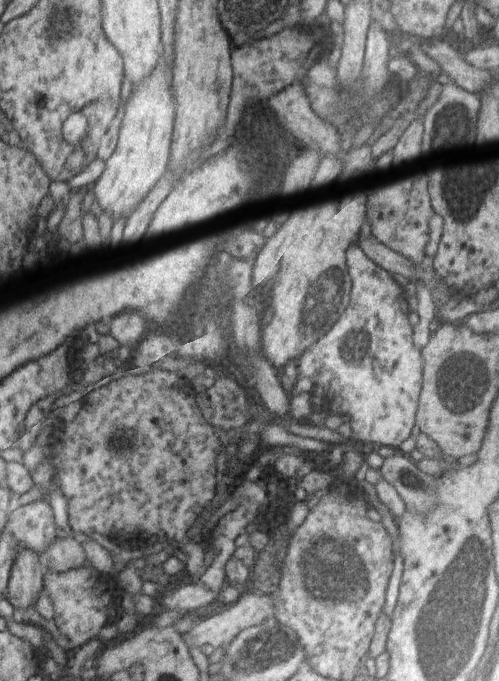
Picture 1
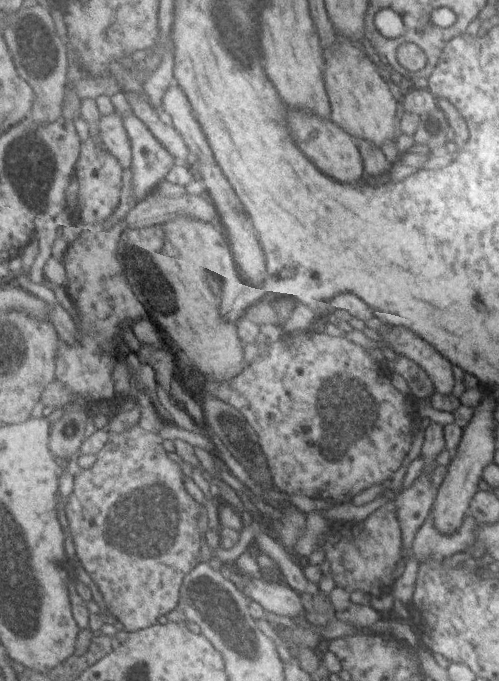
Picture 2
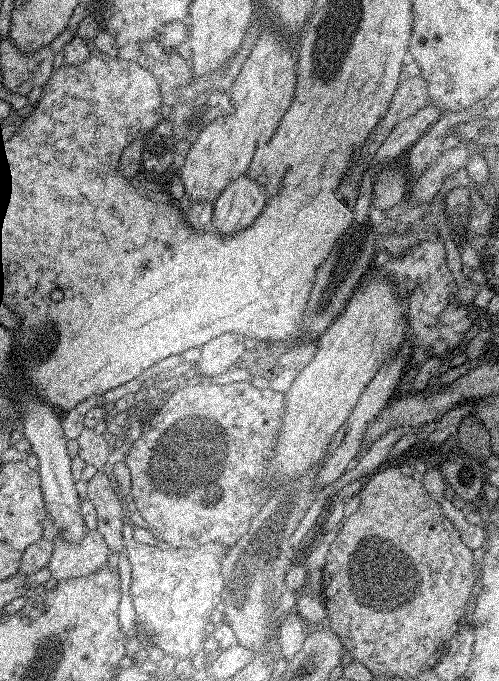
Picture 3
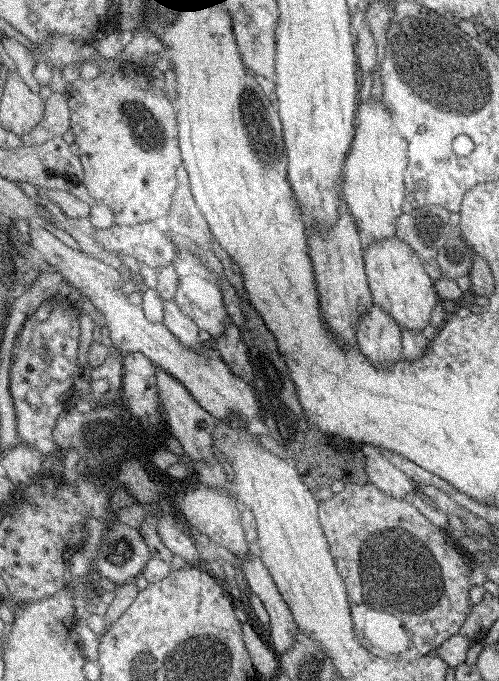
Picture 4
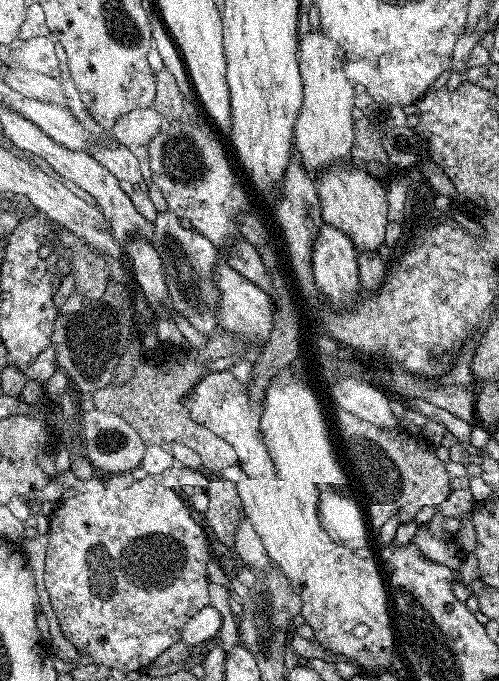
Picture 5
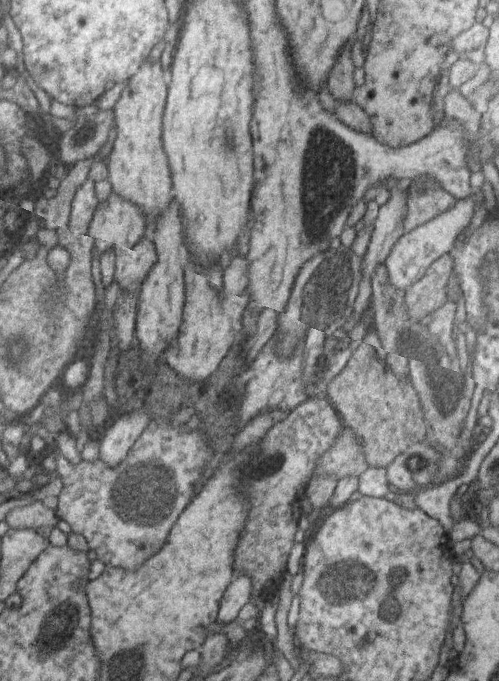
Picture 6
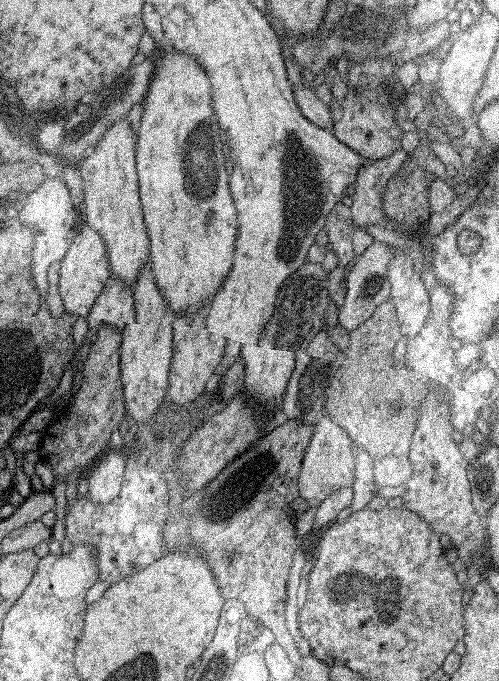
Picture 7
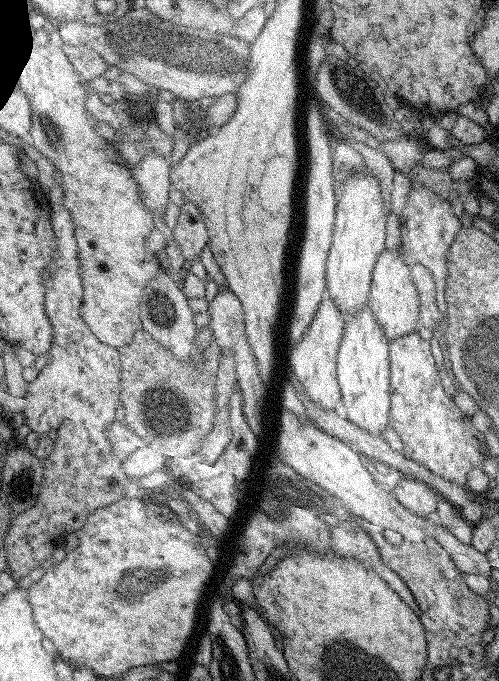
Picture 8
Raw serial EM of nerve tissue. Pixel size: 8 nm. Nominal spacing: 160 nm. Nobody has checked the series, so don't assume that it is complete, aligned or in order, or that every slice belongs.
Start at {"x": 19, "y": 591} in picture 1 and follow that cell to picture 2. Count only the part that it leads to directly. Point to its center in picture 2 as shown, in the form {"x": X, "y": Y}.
{"x": 476, "y": 449}

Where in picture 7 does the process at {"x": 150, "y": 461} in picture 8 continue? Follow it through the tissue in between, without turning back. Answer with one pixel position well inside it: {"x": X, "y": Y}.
{"x": 390, "y": 471}

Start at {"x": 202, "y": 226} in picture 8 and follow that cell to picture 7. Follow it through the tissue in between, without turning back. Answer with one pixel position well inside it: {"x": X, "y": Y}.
{"x": 339, "y": 222}

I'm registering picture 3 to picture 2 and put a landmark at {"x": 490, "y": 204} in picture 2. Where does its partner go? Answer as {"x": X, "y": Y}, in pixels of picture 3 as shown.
{"x": 93, "y": 233}

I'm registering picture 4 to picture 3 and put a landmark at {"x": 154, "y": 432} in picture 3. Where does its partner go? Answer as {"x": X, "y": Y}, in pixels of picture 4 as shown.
{"x": 433, "y": 549}

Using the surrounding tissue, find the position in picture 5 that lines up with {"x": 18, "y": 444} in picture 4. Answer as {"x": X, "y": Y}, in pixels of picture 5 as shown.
{"x": 5, "y": 349}

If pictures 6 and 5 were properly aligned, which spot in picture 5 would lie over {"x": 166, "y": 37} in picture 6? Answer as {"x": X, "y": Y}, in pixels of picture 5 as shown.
{"x": 306, "y": 34}

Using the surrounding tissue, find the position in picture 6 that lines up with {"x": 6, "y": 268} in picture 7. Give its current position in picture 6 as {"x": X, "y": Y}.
{"x": 55, "y": 259}

